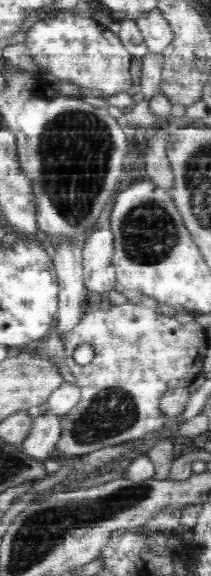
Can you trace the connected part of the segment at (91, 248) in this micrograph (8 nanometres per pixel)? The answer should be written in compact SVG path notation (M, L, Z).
M96 227L81 244L84 283L88 291L108 292L117 288L114 242L110 229Z

